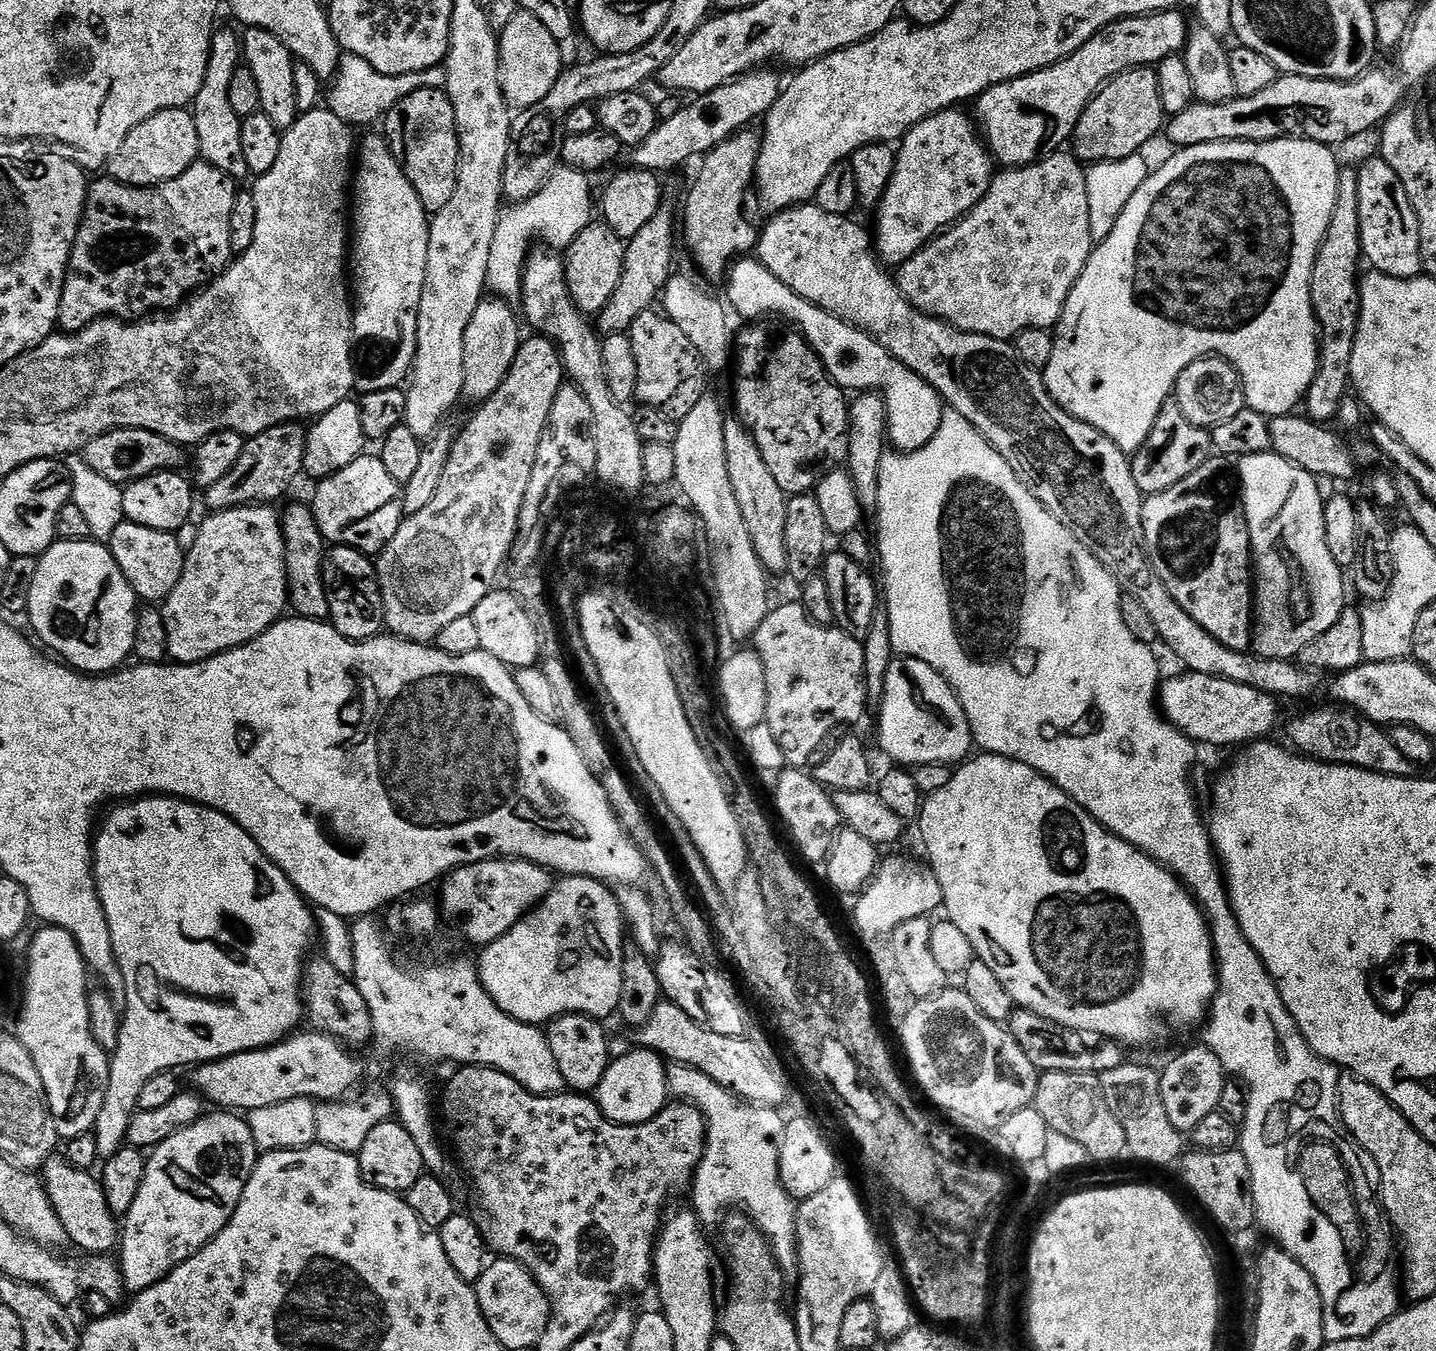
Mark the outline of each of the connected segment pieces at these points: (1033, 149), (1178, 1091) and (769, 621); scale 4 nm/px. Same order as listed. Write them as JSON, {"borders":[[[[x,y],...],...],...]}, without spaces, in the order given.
{"borders":[[[[1180,10],[1151,12],[1145,16],[1128,16],[1124,20],[1116,20],[1106,25],[1101,32],[1090,37],[1078,50],[1074,50],[1074,54],[1062,58],[1058,63],[988,88],[981,96],[976,97],[972,114],[992,158],[1001,167],[1021,168],[1035,164],[1049,154],[1061,151],[1063,144],[1060,143],[1063,140],[1065,143],[1071,137],[1086,106],[1090,106],[1093,98],[1115,76],[1131,68],[1151,68],[1162,63],[1166,58],[1181,55],[1184,44],[1188,40],[1189,31],[1190,24],[1184,21]]],[[[1197,1046],[1178,1053],[1165,1068],[1159,1069],[1159,1074],[1162,1106],[1166,1109],[1174,1130],[1190,1134],[1194,1126],[1202,1122],[1202,1118],[1207,1118],[1219,1109],[1226,1073],[1222,1062],[1218,1062],[1218,1054],[1209,1048]]],[[[803,603],[780,604],[769,611],[767,618],[758,626],[754,637],[754,651],[762,658],[762,666],[766,670],[766,698],[768,699],[768,714],[766,717],[766,727],[774,734],[774,742],[782,746],[784,759],[791,767],[800,770],[802,766],[819,750],[824,744],[824,739],[835,730],[839,724],[856,724],[864,716],[864,702],[866,703],[864,664],[863,664],[863,643],[856,640],[850,634],[843,632],[841,628],[835,626],[825,626],[818,623],[808,615]]]]}

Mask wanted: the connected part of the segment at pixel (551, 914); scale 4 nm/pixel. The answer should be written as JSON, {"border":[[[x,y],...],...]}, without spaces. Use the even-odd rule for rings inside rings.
{"border":[[[570,876],[553,883],[548,897],[527,912],[502,938],[483,945],[478,959],[480,981],[494,1002],[510,1018],[523,1024],[547,1025],[559,1016],[581,1012],[584,1016],[613,1015],[622,994],[622,966],[626,947],[625,913],[612,897],[607,883],[590,876]]]}

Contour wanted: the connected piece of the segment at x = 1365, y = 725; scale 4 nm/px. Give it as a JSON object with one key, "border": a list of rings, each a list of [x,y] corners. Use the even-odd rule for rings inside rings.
{"border":[[[1343,706],[1331,707],[1304,712],[1289,722],[1288,736],[1292,739],[1291,747],[1297,753],[1322,760],[1326,764],[1345,764],[1387,776],[1413,775],[1413,764],[1399,753],[1391,735],[1381,725]]]}

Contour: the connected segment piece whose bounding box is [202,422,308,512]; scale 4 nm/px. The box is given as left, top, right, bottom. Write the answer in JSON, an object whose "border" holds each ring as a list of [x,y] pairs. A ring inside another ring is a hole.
{"border":[[[289,422],[279,424],[270,430],[260,433],[259,436],[253,436],[245,443],[244,452],[238,458],[238,462],[222,478],[222,482],[214,482],[202,496],[202,500],[209,504],[212,512],[221,512],[231,508],[241,508],[246,504],[265,504],[267,502],[276,502],[280,495],[295,482],[304,472],[304,459],[306,458],[306,448],[308,442],[308,428],[300,422]]]}

